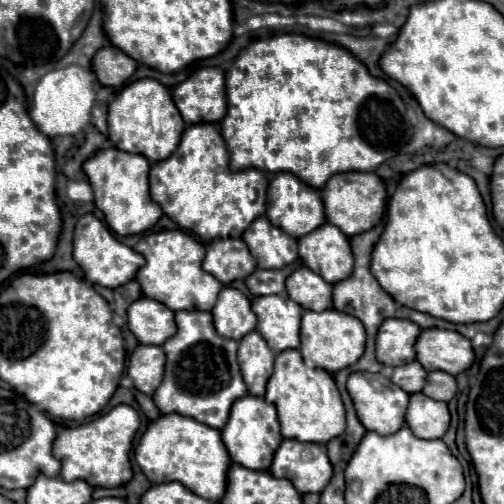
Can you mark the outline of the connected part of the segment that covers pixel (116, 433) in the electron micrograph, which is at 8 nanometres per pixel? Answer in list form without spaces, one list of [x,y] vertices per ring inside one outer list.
[[[117,405],[101,417],[95,417],[77,427],[59,429],[53,441],[53,455],[61,461],[59,477],[63,481],[83,479],[91,487],[119,487],[133,477],[129,451],[139,429],[139,413],[129,405]]]

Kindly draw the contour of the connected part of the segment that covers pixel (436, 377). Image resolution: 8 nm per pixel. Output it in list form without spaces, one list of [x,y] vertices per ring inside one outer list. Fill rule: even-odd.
[[[431,371],[427,375],[427,383],[423,387],[423,393],[435,401],[451,401],[457,393],[455,377],[443,371]]]

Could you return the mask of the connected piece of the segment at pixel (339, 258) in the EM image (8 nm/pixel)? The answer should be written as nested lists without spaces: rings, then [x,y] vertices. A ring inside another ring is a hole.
[[[325,223],[315,229],[315,233],[307,233],[307,237],[299,239],[299,257],[331,285],[347,279],[353,269],[349,237],[331,223]]]

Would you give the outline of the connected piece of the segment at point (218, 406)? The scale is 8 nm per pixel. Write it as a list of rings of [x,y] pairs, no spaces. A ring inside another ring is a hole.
[[[177,311],[177,333],[175,337],[167,339],[163,345],[165,351],[165,375],[153,393],[153,401],[161,413],[181,413],[185,417],[195,417],[195,421],[203,421],[205,425],[211,425],[213,429],[223,429],[223,425],[229,419],[231,403],[247,393],[247,387],[243,383],[239,363],[237,363],[237,341],[227,339],[219,335],[213,327],[211,313],[205,311]]]

